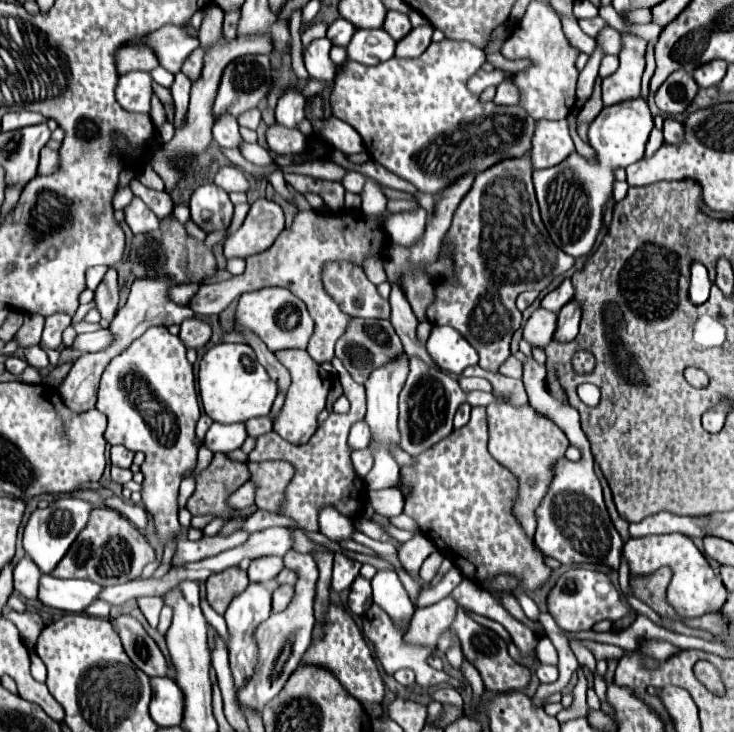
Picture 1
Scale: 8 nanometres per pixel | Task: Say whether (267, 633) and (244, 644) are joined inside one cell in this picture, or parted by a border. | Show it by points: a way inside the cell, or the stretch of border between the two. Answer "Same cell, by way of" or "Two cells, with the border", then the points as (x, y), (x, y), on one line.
Two cells, with the border (241, 706), (239, 692), (244, 683), (252, 677), (258, 666), (259, 647), (255, 638), (255, 632), (271, 614)

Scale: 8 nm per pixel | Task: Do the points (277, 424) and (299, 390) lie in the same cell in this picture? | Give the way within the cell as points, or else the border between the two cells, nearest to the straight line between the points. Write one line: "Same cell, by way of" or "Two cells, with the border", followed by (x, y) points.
Same cell, by way of (291, 409)

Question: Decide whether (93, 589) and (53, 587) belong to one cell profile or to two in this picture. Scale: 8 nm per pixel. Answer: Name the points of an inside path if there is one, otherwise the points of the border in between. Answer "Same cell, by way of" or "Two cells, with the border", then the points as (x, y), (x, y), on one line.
Same cell, by way of (73, 589)

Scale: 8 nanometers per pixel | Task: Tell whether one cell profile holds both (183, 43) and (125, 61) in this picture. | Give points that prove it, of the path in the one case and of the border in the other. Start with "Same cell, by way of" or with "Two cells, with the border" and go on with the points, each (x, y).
Two cells, with the border (125, 46), (143, 45), (147, 48), (150, 48), (156, 54), (156, 57), (159, 61), (159, 66)

